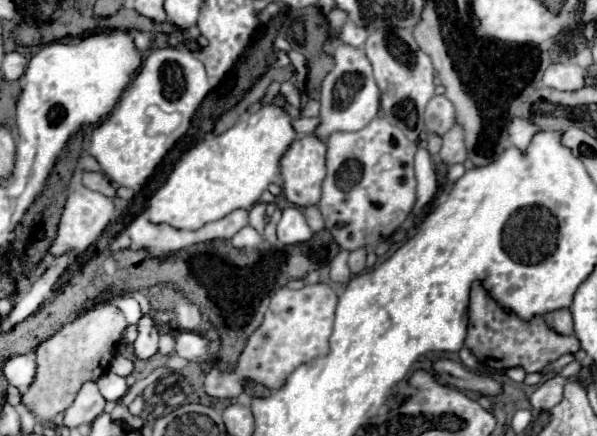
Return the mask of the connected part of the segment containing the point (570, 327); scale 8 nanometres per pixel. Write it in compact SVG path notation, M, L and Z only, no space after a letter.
M556 309L544 315L544 321L558 333L562 335L572 335L574 333L574 323L572 323L572 313L570 309Z

